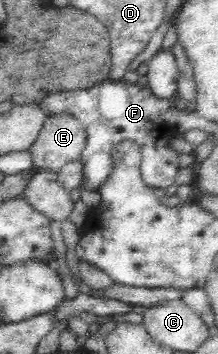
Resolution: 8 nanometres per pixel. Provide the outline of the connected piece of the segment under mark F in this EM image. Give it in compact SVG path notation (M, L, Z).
M106 77L104 81L89 88L48 94L38 107L47 117L68 113L84 126L87 138L86 145L81 151L83 174L80 190L96 191L100 185L104 185L111 172L111 149L118 142L132 140L141 147L141 176L144 183L152 188L163 187L172 191L175 186L174 177L181 168L178 162L180 153L170 147L169 141L175 131L163 121L162 117L163 113L172 107L172 103L158 99L149 90L148 85L142 87L136 83L112 81Z

